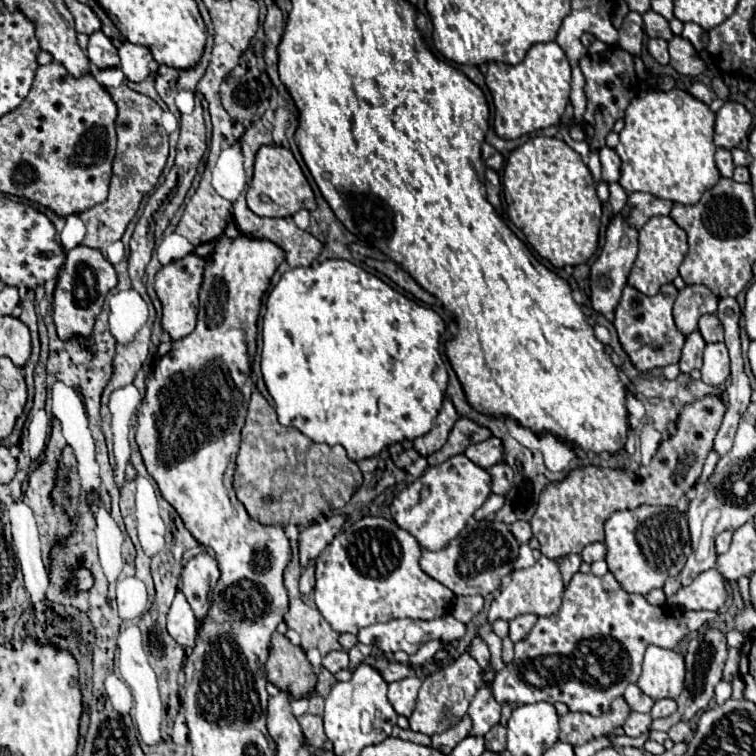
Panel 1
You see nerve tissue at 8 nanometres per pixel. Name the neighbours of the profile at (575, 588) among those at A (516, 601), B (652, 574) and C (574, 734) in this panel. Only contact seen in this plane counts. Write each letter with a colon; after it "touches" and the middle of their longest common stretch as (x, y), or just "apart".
A: touches (558, 608)
B: touches (622, 586)
C: touches (596, 715)

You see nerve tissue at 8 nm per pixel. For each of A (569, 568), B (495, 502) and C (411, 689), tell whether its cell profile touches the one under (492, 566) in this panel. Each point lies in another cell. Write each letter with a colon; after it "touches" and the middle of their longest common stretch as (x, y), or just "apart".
A: apart
B: touches (481, 519)
C: apart

